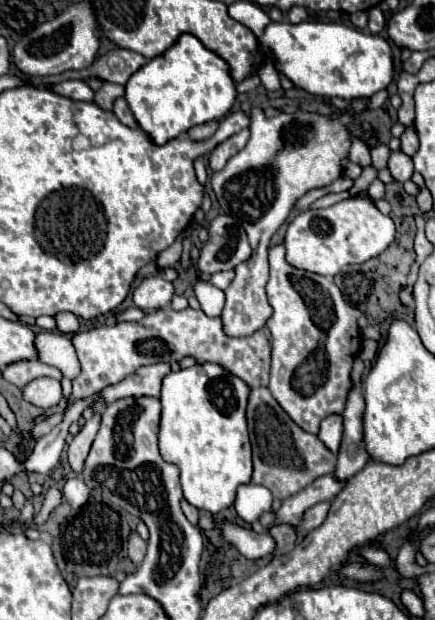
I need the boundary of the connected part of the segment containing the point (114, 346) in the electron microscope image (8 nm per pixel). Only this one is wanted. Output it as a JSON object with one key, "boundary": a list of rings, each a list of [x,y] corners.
{"boundary":[[[190,306],[180,312],[172,308],[160,308],[158,312],[148,312],[138,322],[120,322],[114,326],[78,332],[72,336],[72,344],[82,364],[80,376],[72,380],[74,398],[92,396],[102,388],[130,376],[130,372],[134,372],[140,366],[156,362],[172,364],[180,362],[186,356],[192,356],[196,364],[218,364],[252,388],[268,386],[270,342],[264,330],[258,330],[244,338],[232,338],[224,332],[220,318],[210,318],[202,310],[194,310]]]}

